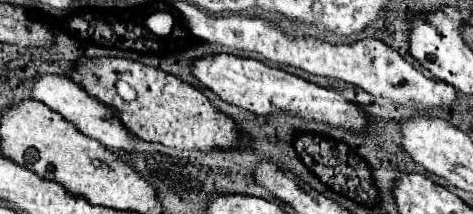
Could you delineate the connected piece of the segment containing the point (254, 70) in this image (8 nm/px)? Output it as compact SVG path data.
M219 53L219 55L203 55L201 59L193 59L189 67L193 77L199 83L209 87L223 101L237 105L245 111L251 111L257 115L273 115L279 111L297 113L303 119L323 121L333 127L345 127L353 131L365 129L365 121L367 121L365 113L359 107L351 105L343 95L337 95L325 87L319 87L283 69L269 67L257 59L245 59L245 57L235 57L229 53Z

